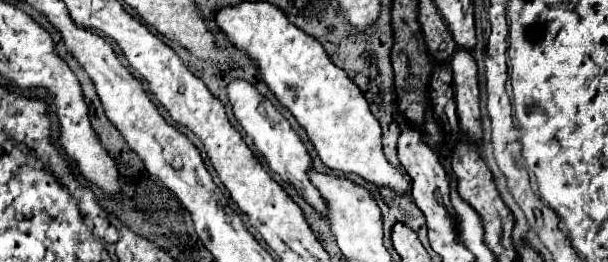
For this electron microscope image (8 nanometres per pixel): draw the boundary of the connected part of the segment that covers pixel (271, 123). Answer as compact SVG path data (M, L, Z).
M232 79L228 83L228 97L230 97L230 103L234 107L234 115L236 115L238 123L248 133L248 137L252 137L258 151L266 157L270 169L276 171L284 181L288 181L314 209L318 209L322 213L322 217L326 217L324 201L318 195L316 187L312 187L312 183L306 175L308 167L312 165L310 155L308 155L304 143L300 141L300 137L296 135L296 131L290 127L290 123L276 111L272 101L268 101L264 95L260 95L256 91L256 87L244 79Z

